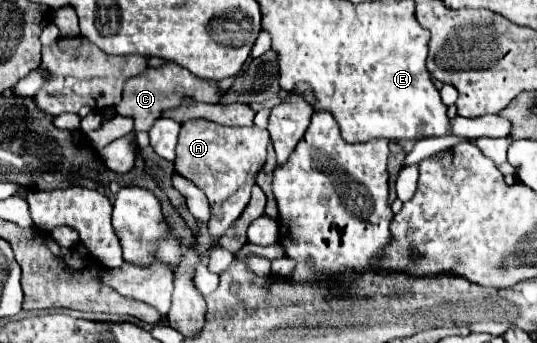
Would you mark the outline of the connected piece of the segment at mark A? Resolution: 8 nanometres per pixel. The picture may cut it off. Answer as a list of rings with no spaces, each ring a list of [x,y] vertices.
[[[186,121],[180,129],[176,143],[174,171],[204,191],[210,201],[212,217],[208,223],[210,235],[216,241],[224,231],[242,215],[250,201],[256,175],[266,161],[266,147],[270,135],[256,125],[250,127],[224,127],[212,121]]]

